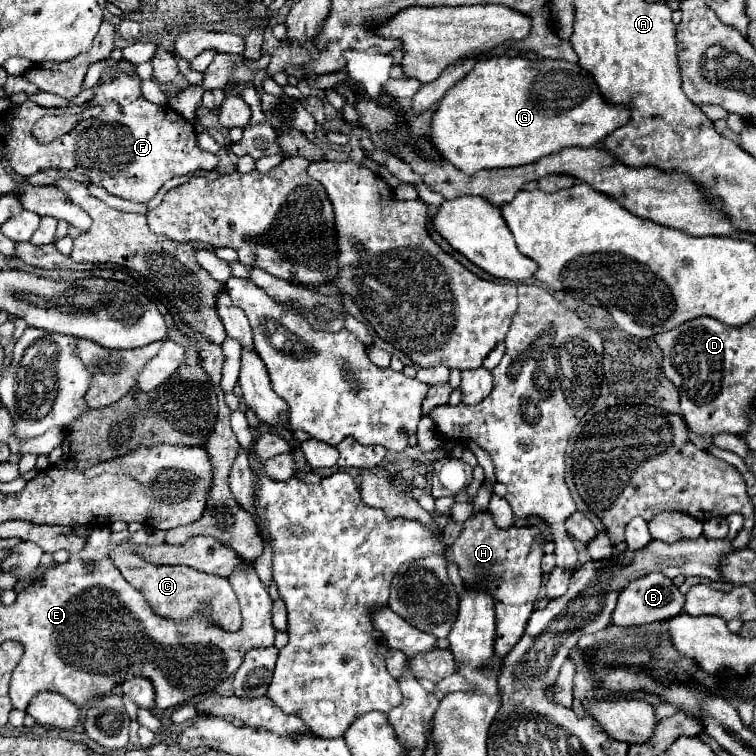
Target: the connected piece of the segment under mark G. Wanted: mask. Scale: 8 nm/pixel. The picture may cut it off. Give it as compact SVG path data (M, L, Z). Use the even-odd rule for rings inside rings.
M485 56L479 58L471 72L465 74L447 94L431 118L431 136L439 154L457 170L473 174L485 168L513 168L537 162L543 156L561 152L571 146L599 146L601 140L629 120L629 110L611 106L599 94L595 80L579 64L565 60L527 60L521 56Z

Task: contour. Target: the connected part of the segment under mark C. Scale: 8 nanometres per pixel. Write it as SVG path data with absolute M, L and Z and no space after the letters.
M115 548L113 552L109 552L109 558L121 570L125 580L133 588L143 592L153 612L159 612L163 618L173 620L173 622L185 622L203 610L207 612L213 624L217 624L219 628L227 632L237 632L241 628L239 602L227 578L205 574L205 572L195 572L193 568L187 568L187 566L155 566L123 548Z

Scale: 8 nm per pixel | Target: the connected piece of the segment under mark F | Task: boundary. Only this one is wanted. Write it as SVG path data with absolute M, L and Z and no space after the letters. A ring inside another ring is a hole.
M129 62L107 70L92 100L94 105L103 108L103 114L99 114L97 120L81 122L75 130L51 144L39 144L31 128L46 114L53 114L55 108L33 106L36 104L28 100L14 107L17 110L9 110L3 120L13 132L3 138L3 152L11 168L19 176L31 176L45 168L77 170L87 176L89 182L103 186L109 194L141 204L149 202L159 188L175 176L185 176L195 170L217 170L219 158L197 146L195 126L169 106L147 102L141 96L141 78L129 74L129 70L133 70Z

